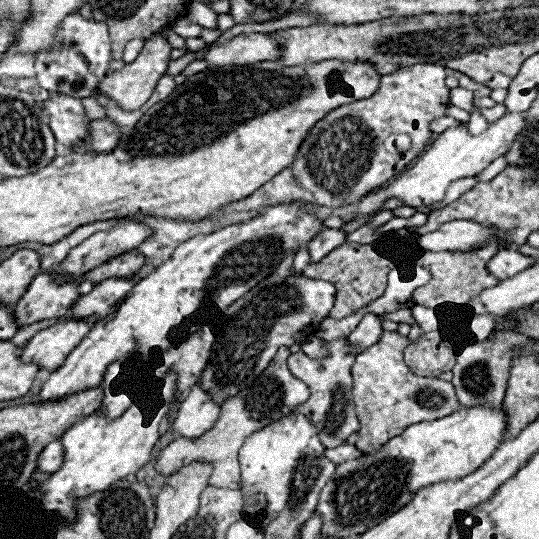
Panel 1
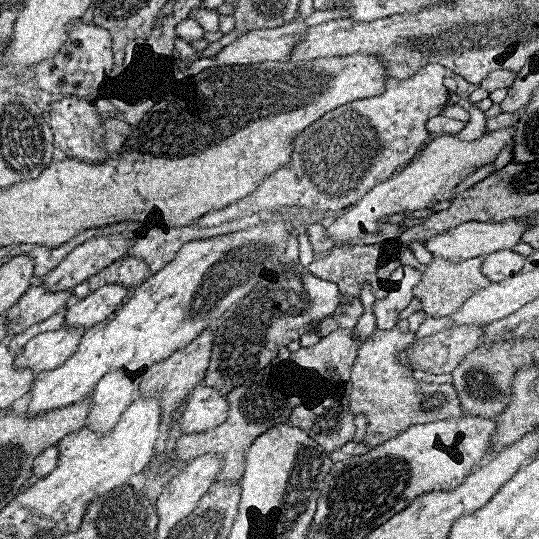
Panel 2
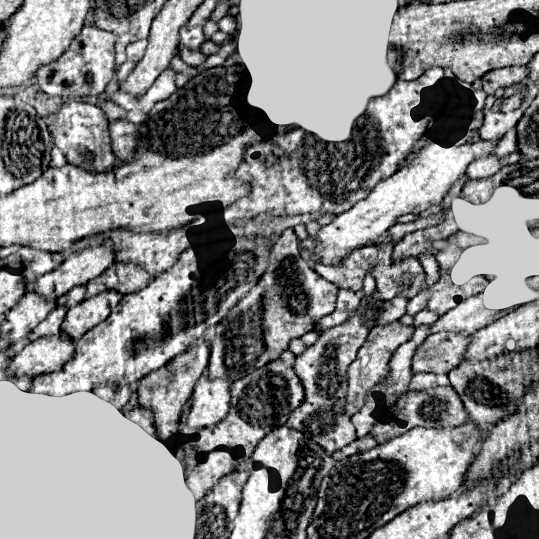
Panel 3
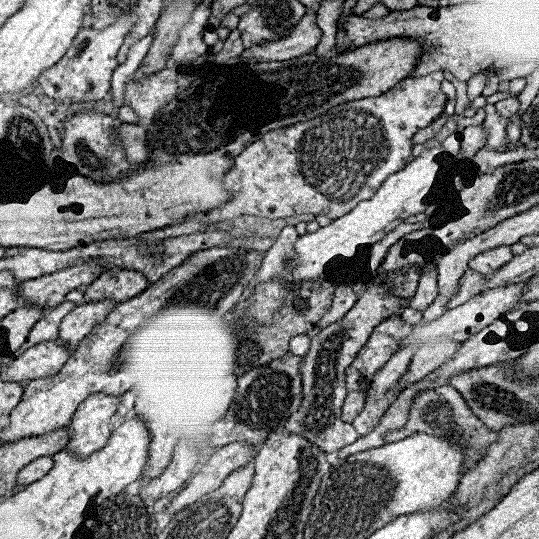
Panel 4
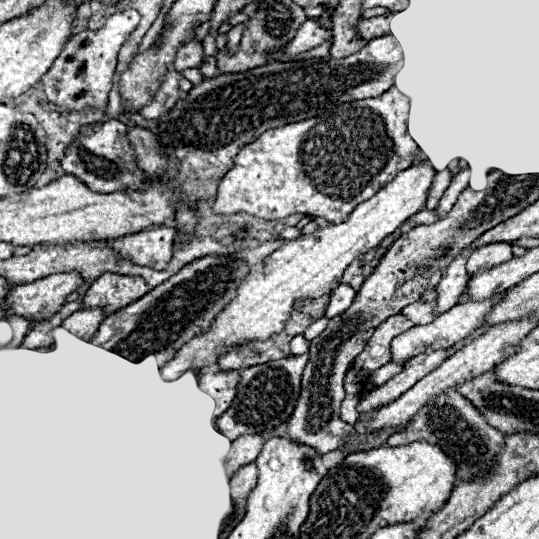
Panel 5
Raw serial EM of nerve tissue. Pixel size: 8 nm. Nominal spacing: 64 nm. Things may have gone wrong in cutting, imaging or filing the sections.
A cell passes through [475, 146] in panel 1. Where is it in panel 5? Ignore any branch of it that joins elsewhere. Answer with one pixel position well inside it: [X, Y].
[307, 268]

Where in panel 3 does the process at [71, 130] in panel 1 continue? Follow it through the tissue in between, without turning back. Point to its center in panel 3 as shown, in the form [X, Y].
[81, 131]

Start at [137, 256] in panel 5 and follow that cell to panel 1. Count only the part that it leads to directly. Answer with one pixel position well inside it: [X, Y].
[357, 149]

